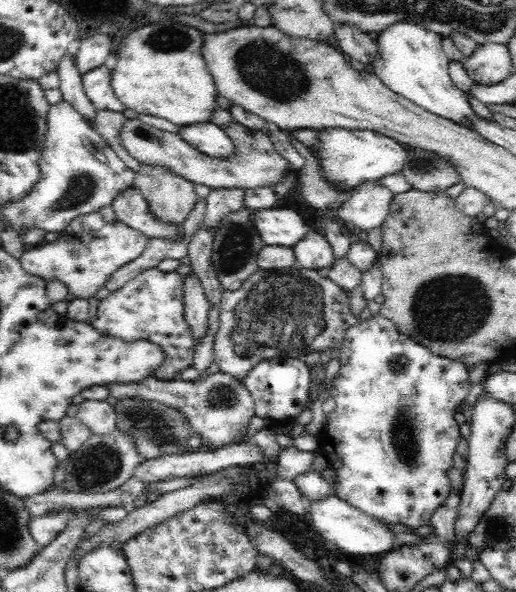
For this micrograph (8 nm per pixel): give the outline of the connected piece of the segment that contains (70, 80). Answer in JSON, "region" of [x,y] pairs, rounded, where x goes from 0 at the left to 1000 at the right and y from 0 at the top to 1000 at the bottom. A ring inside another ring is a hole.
{"region":[[[130,88],[109,118],[112,118],[114,150],[120,155],[124,171],[138,177],[138,182],[157,194],[157,201],[169,203],[169,208],[182,218],[182,199],[186,198],[188,184],[176,176],[172,164],[169,164],[157,145],[159,128],[149,120],[143,95]]]}

